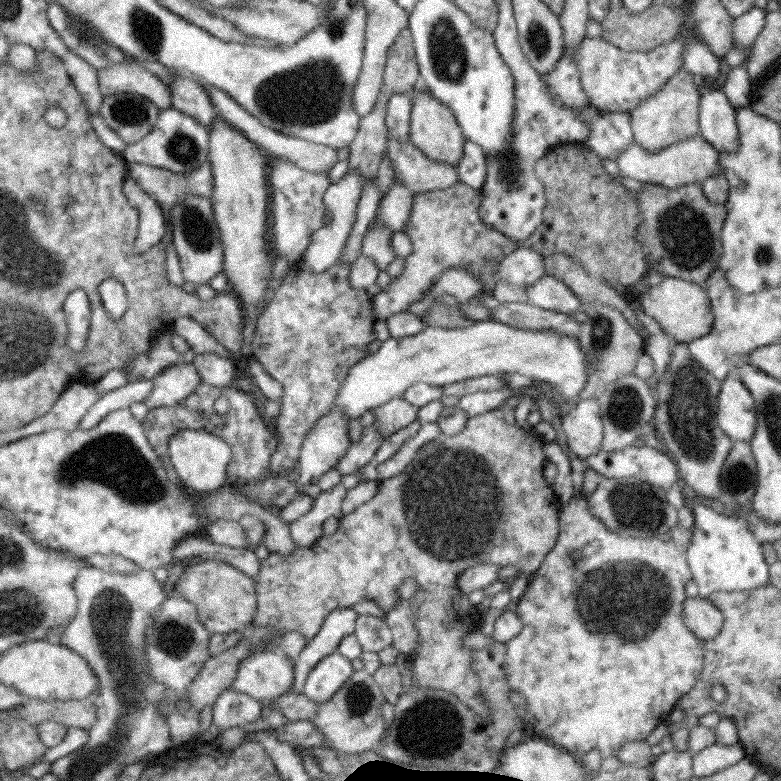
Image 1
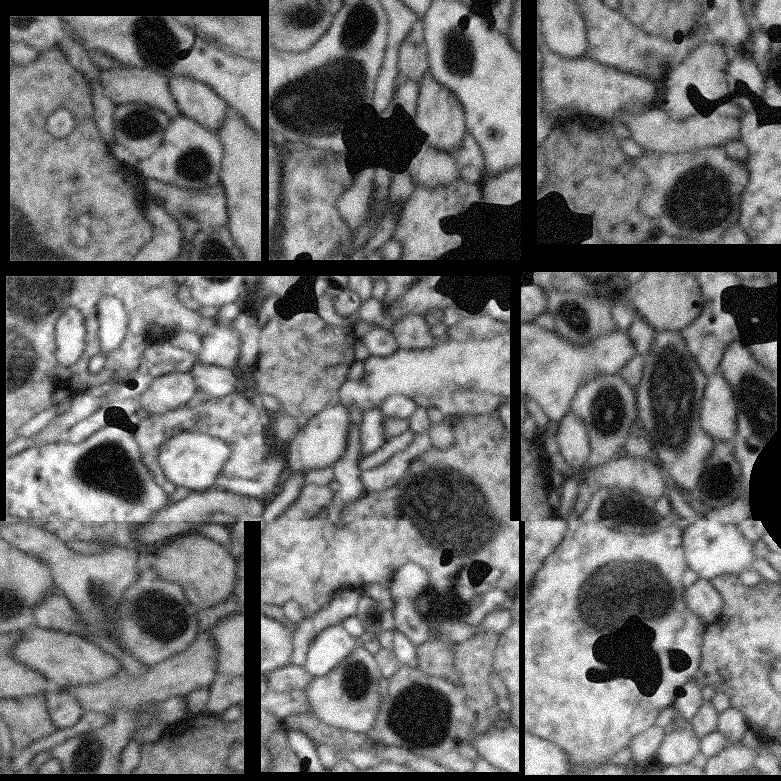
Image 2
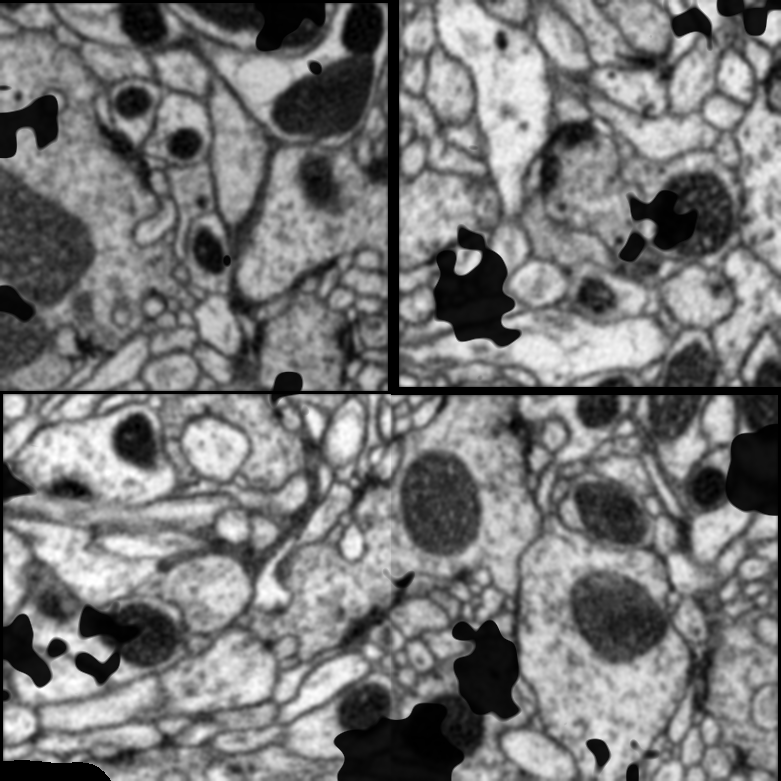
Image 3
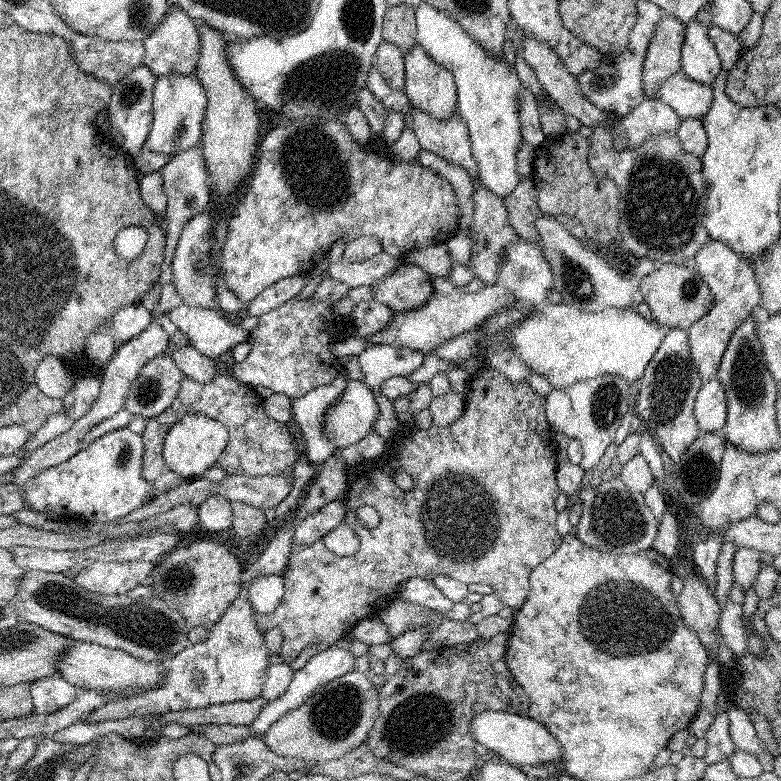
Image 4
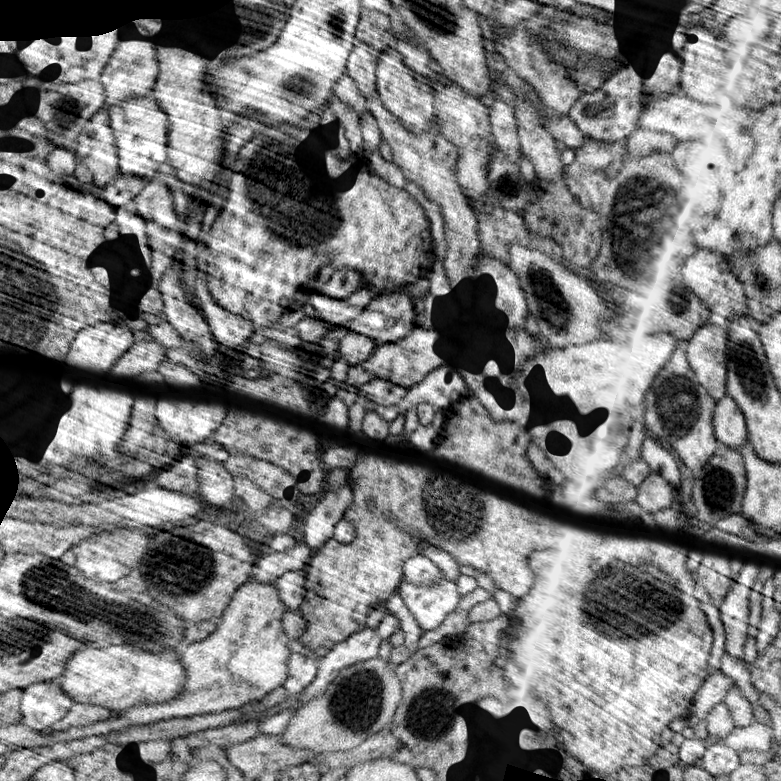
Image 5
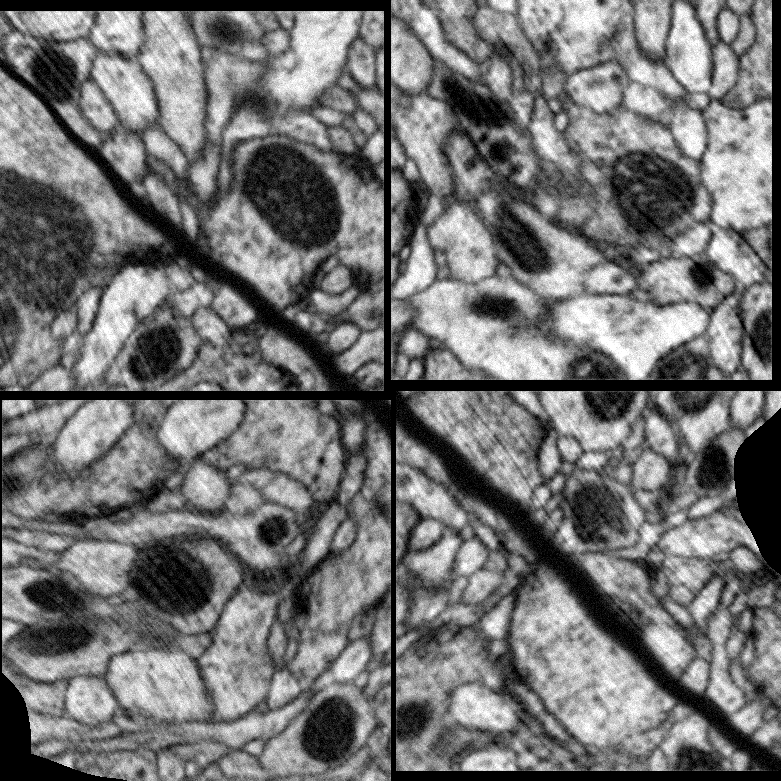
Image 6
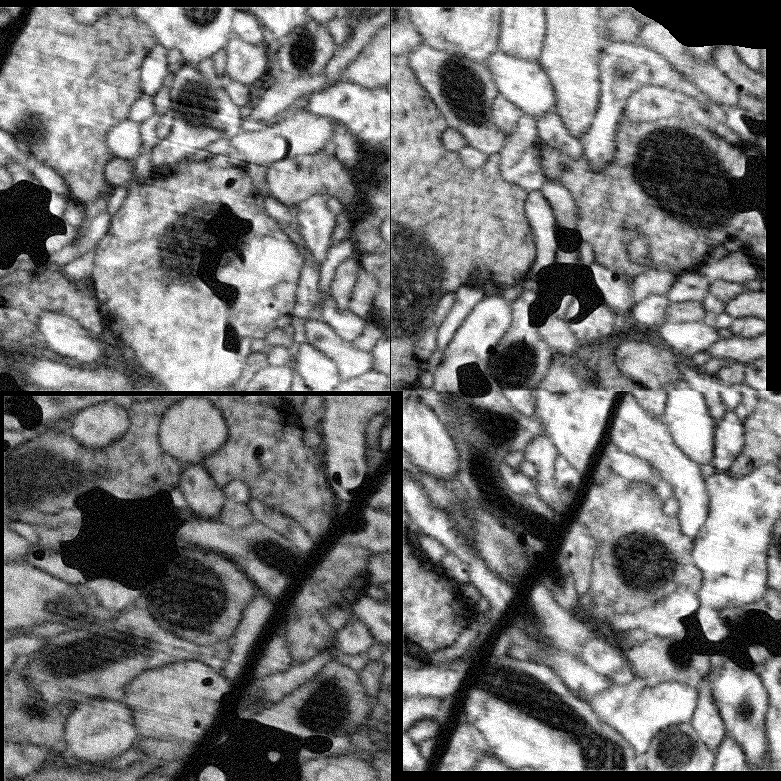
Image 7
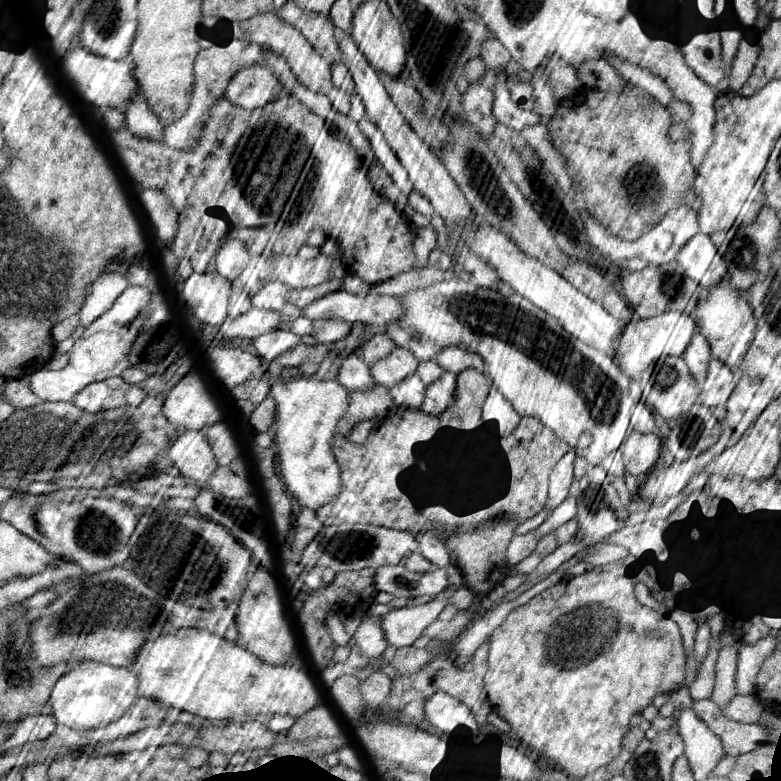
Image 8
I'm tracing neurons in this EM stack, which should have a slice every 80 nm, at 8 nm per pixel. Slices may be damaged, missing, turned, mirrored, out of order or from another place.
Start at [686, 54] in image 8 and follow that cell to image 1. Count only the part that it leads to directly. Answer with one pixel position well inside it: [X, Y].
[718, 124]

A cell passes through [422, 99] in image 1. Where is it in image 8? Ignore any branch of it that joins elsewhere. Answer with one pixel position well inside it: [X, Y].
[377, 32]

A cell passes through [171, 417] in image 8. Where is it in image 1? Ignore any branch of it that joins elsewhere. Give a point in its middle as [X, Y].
[201, 460]

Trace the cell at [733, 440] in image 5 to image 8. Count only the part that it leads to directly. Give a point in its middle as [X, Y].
[718, 386]

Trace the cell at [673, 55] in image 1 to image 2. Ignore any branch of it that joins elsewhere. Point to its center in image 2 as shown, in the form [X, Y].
[616, 43]

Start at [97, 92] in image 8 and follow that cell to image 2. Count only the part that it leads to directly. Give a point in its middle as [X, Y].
[190, 159]

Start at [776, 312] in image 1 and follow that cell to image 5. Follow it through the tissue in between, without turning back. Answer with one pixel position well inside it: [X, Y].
[709, 276]

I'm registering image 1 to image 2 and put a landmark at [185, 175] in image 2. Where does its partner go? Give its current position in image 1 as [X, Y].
[171, 155]

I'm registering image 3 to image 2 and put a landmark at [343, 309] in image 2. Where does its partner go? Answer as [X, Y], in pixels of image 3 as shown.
[343, 300]

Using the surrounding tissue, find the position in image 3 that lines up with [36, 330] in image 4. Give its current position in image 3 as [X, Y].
[52, 298]

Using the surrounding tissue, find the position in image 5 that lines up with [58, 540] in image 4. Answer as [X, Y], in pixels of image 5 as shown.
[53, 517]

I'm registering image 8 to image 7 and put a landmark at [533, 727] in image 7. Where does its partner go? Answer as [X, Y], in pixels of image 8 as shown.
[542, 371]

